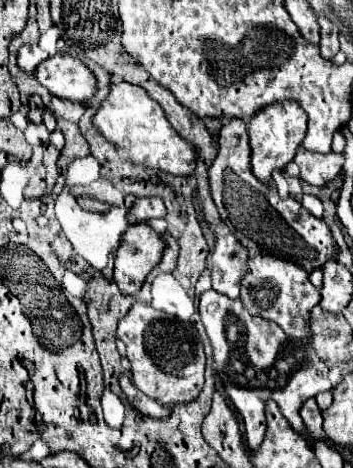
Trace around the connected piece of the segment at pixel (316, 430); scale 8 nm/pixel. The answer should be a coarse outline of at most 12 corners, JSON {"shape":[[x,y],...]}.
{"shape":[[315,398],[303,404],[300,414],[311,438],[328,440]]}

